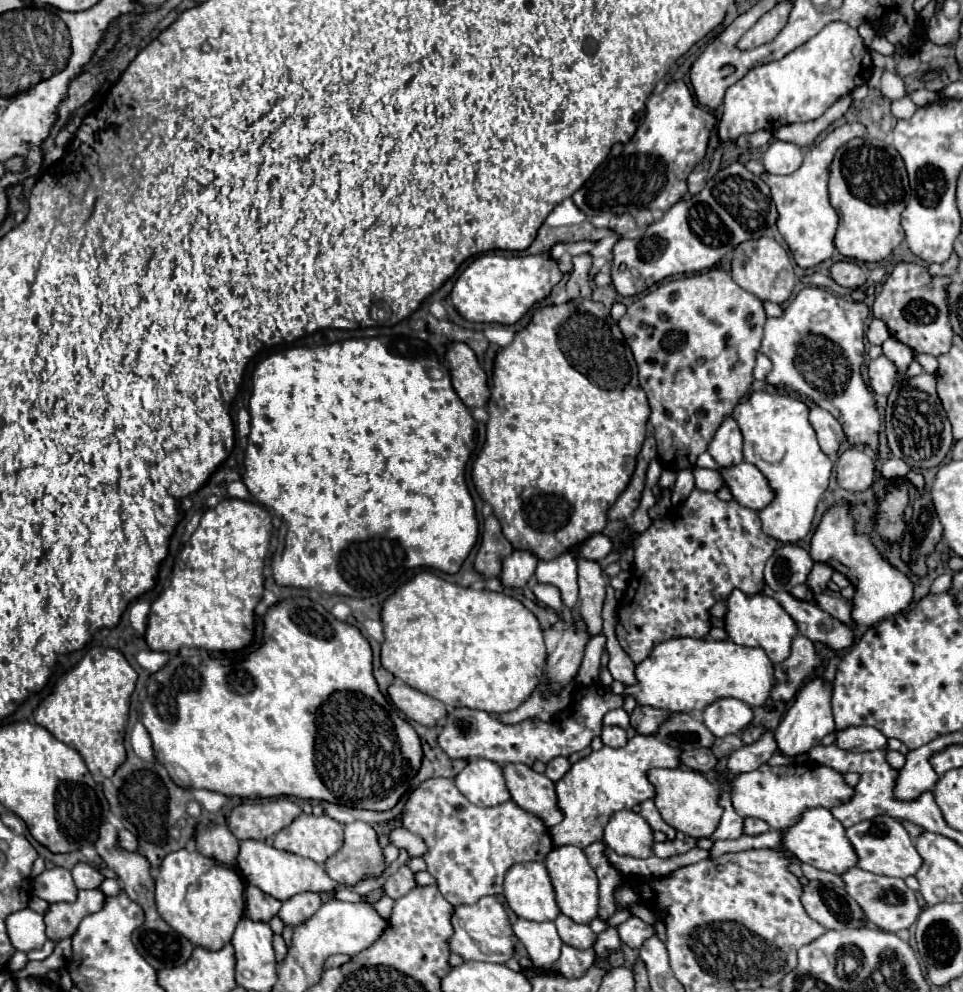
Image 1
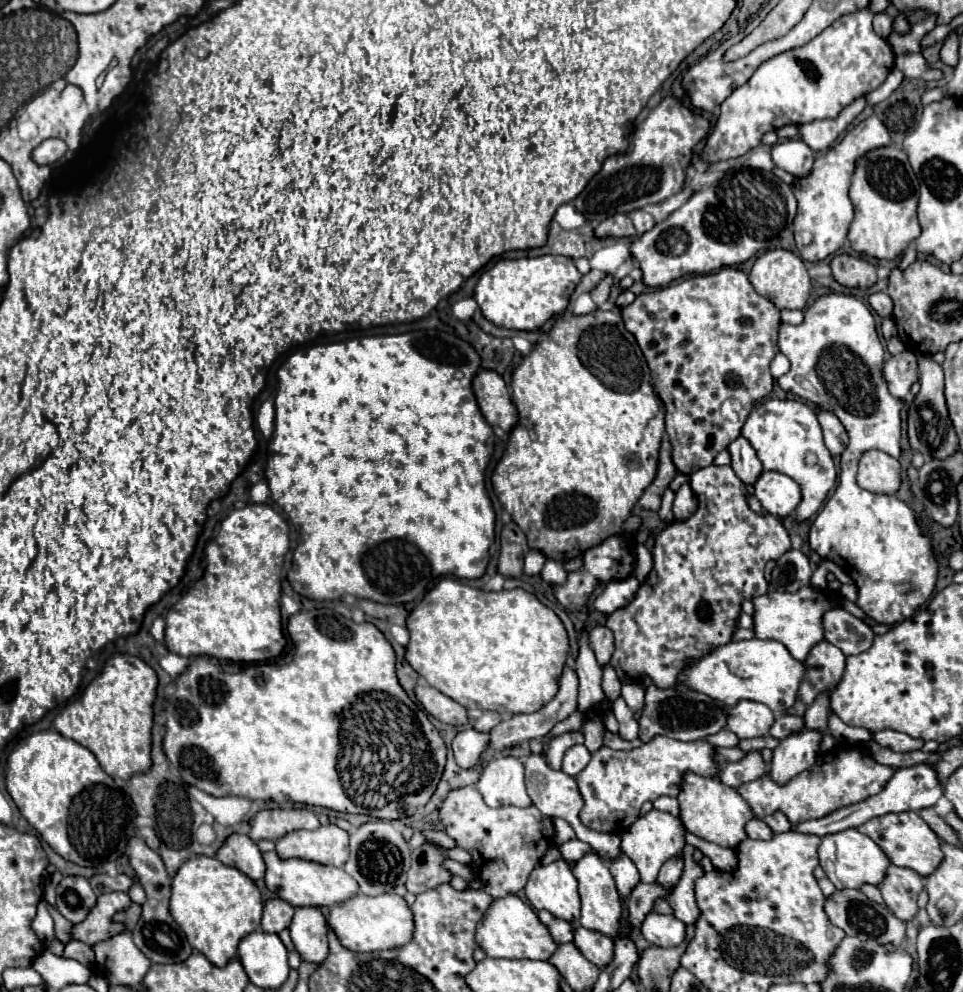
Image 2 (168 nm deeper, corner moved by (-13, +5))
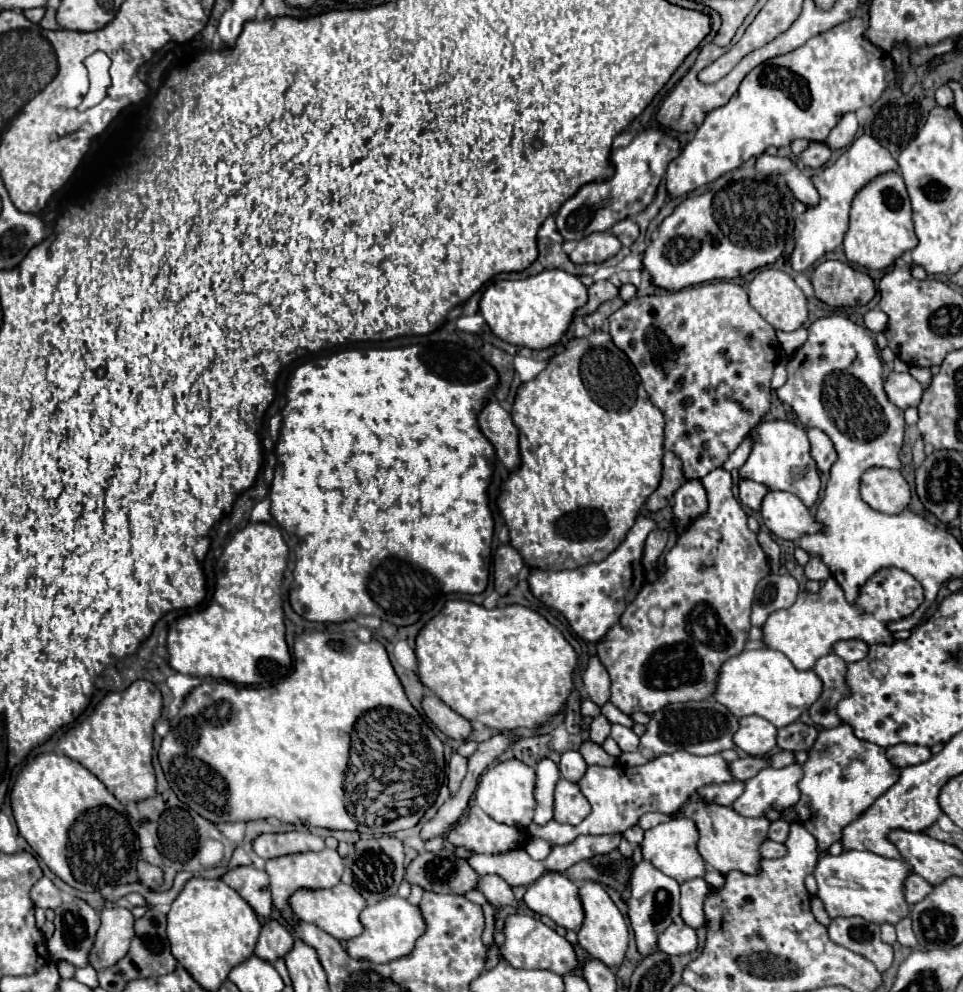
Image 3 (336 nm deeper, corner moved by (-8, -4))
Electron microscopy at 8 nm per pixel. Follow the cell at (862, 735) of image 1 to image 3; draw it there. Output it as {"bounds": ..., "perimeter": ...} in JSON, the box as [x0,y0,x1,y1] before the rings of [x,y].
{"bounds":[887,744,931,768],"perimeter":[[[897,744],[897,746],[887,748],[887,758],[897,768],[907,768],[907,766],[927,762],[931,758],[931,748],[929,746],[915,746],[915,744]]]}

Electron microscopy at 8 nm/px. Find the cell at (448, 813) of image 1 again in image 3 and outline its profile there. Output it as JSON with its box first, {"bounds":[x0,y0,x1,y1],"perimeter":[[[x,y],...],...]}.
{"bounds":[447,806,525,854],"perimeter":[[[479,806],[471,808],[467,818],[449,832],[447,840],[477,854],[503,854],[525,844],[519,828],[495,822]]]}

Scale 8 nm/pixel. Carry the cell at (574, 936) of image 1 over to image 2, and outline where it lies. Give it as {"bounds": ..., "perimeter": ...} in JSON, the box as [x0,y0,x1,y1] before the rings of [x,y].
{"bounds":[574,925,614,969],"perimeter":[[[578,925],[576,931],[574,931],[574,945],[582,951],[582,955],[588,961],[598,965],[600,969],[606,967],[612,959],[614,939],[600,933],[600,931],[592,931],[592,929],[586,929],[586,927]]]}

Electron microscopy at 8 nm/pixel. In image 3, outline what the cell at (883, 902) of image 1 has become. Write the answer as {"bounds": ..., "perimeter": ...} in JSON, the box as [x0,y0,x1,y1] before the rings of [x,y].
{"bounds":[905,874,933,904],"perimeter":[[[911,874],[909,878],[907,878],[907,884],[905,884],[905,900],[907,900],[907,904],[917,904],[919,900],[923,900],[925,896],[929,896],[931,894],[931,890],[933,890],[933,886],[927,882],[927,880],[923,880],[921,876],[917,876],[917,874]]]}

